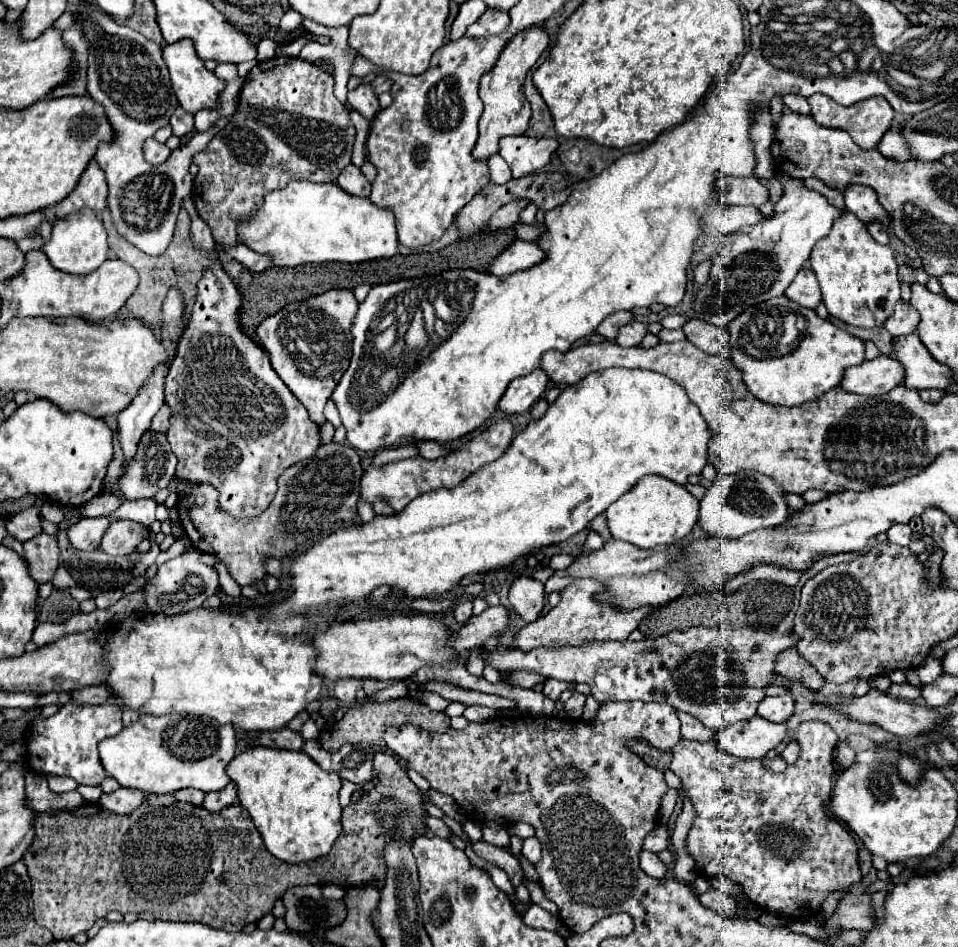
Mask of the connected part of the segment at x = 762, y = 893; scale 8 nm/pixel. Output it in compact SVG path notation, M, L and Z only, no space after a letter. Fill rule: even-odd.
M806 721L798 727L794 739L800 743L800 757L794 765L788 765L786 771L782 771L782 773L770 771L764 765L764 759L740 759L740 757L732 757L728 753L722 753L722 749L718 749L714 739L710 739L706 743L700 743L700 741L696 743L696 741L688 741L688 739L678 741L678 745L674 745L674 749L672 749L674 757L672 757L670 769L682 779L686 795L692 801L692 807L694 807L694 813L696 813L696 817L692 821L692 827L688 831L688 837L686 837L686 853L696 861L696 869L702 875L708 875L708 877L714 877L714 875L730 877L734 883L738 883L744 889L748 899L764 911L770 911L770 913L776 913L776 915L782 915L782 917L790 917L790 919L808 919L808 917L814 917L814 915L820 913L822 903L826 901L826 897L830 893L848 891L854 883L862 881L862 871L860 871L860 865L858 865L856 839L828 813L830 811L828 801L832 799L832 789L834 789L832 773L834 773L834 747L836 747L838 735L822 721Z

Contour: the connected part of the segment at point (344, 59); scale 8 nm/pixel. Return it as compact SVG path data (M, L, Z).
M308 19L302 21L304 29L314 29L316 35L328 35L332 39L330 45L318 45L308 43L298 57L304 61L330 61L334 67L334 79L336 79L336 99L340 103L346 103L348 95L348 79L350 79L350 65L354 59L354 51L348 47L348 27L322 27L318 23L312 23Z

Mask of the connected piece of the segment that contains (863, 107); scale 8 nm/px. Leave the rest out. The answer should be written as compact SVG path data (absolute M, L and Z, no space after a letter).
M814 93L808 97L810 109L812 109L812 117L816 123L824 125L824 127L836 127L836 129L844 129L850 133L850 137L854 139L854 143L862 149L874 149L880 139L884 137L884 133L890 129L892 119L894 119L894 109L888 105L888 101L884 101L882 97L872 97L860 103L854 103L850 107L842 107L836 101L832 101L830 97L822 95L822 93Z

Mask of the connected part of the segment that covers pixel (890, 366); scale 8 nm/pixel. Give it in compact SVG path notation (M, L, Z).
M880 355L872 361L846 369L842 389L858 395L884 395L902 383L902 365L894 357Z

